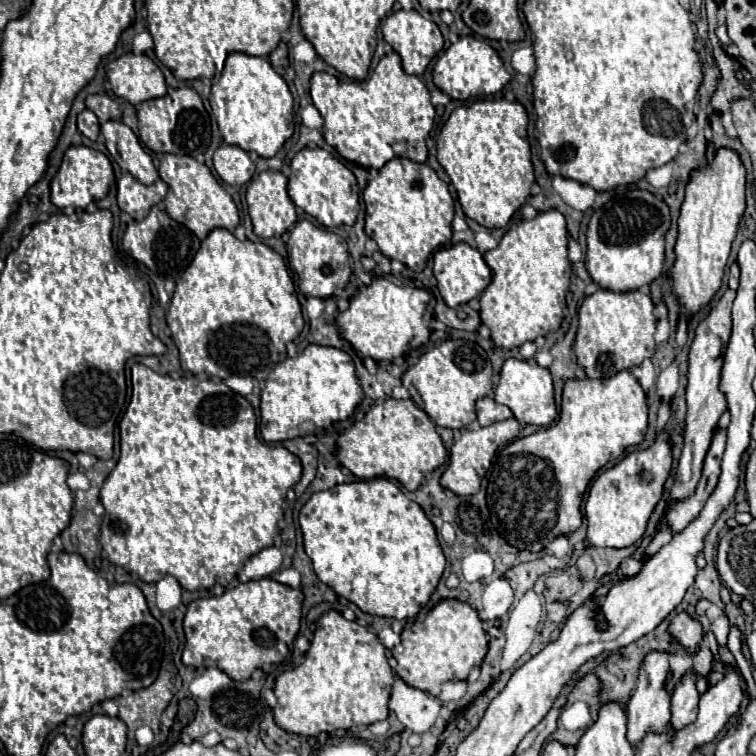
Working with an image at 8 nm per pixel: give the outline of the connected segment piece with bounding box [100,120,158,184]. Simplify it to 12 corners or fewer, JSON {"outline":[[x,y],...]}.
{"outline":[[120,120],[100,128],[110,156],[142,184],[158,170],[136,134]]}

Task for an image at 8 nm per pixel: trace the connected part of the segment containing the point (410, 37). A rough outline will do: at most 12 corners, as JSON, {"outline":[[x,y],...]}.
{"outline":[[416,10],[382,24],[406,74],[422,74],[444,44],[440,28]]}

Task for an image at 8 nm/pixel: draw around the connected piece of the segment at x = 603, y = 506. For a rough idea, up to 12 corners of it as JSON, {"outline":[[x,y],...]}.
{"outline":[[668,434],[604,470],[586,546],[636,544],[672,468]]}

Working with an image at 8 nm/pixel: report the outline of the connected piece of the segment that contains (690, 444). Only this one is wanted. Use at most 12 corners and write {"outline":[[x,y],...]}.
{"outline":[[736,290],[688,350],[684,448],[670,500],[696,490],[726,410],[718,390]]}

